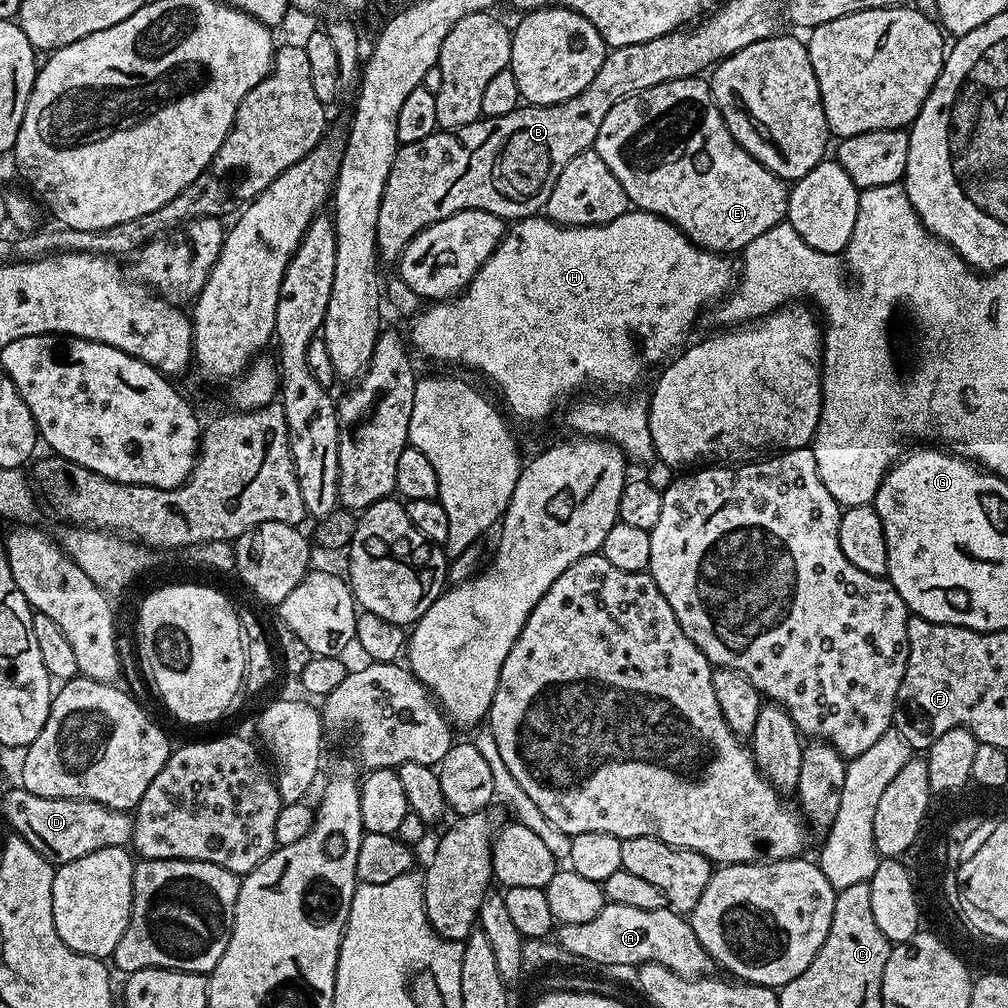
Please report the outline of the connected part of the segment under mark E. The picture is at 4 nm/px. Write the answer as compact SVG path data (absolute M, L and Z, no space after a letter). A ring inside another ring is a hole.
M688 76L684 80L667 80L622 98L602 118L594 150L610 166L614 178L622 182L629 205L669 220L686 238L710 252L739 253L758 234L766 234L788 215L789 185L738 146L714 102L707 79Z

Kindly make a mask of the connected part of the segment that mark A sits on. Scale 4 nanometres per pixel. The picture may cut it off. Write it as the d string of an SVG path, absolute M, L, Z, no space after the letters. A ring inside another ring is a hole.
M605 903L602 910L590 922L574 922L573 924L560 924L555 929L554 939L562 950L568 952L569 957L580 960L589 960L592 964L657 964L666 966L666 970L674 970L674 974L685 976L691 980L708 978L717 971L718 965L712 955L698 942L698 934L694 934L691 923L681 913L672 911L665 906L658 910L638 910L634 906L618 906Z

